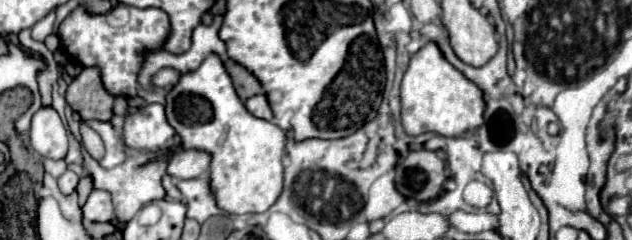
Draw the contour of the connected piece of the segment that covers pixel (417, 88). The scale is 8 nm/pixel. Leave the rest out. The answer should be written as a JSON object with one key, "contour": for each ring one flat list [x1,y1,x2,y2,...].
{"contour":[[435,42,425,44,411,56,401,82,401,122,407,134,417,136,435,132,439,136,461,136,483,124,483,110,485,102,481,90,471,80,465,80,465,76,443,58]]}

